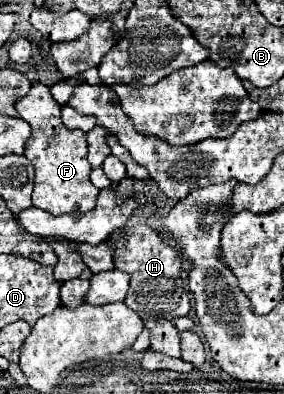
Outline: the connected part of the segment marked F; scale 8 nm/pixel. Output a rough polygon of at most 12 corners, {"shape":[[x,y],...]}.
{"shape":[[50,89],[16,105],[32,127],[32,203],[52,215],[88,213],[86,133],[66,129]]}

